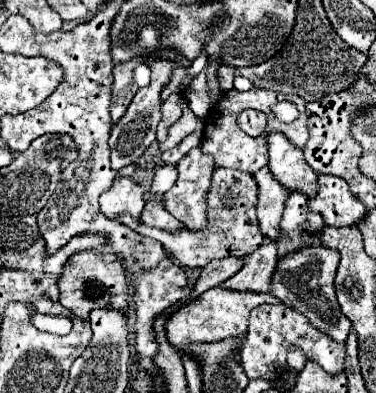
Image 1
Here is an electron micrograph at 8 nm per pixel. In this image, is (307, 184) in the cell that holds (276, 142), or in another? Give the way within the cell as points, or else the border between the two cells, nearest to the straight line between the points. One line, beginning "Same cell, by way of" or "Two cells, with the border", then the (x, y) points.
Same cell, by way of (282, 165)

